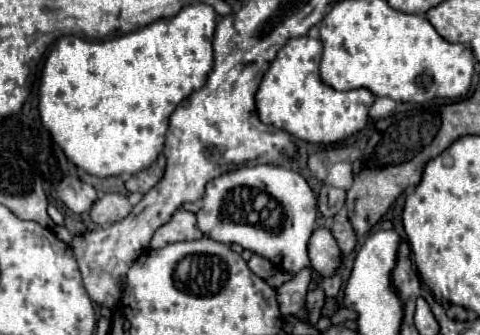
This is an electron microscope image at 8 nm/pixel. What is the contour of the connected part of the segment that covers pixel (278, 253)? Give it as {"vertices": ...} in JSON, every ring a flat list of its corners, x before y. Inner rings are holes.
{"vertices":[[244,166,232,172,226,172,206,184,204,206,198,210,198,228,212,240,226,244,240,244,242,248,268,258,274,264,280,264,286,272,298,272,310,266,308,241,316,229,317,197,314,196,308,182,290,168,282,166]]}

